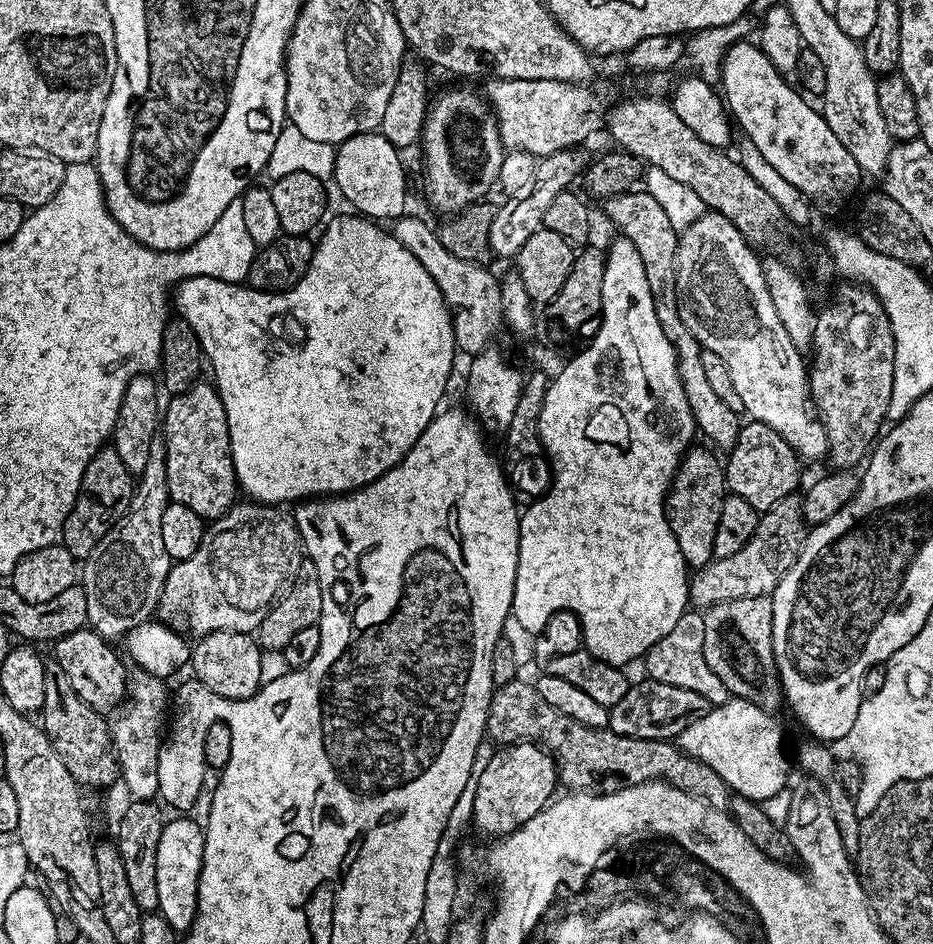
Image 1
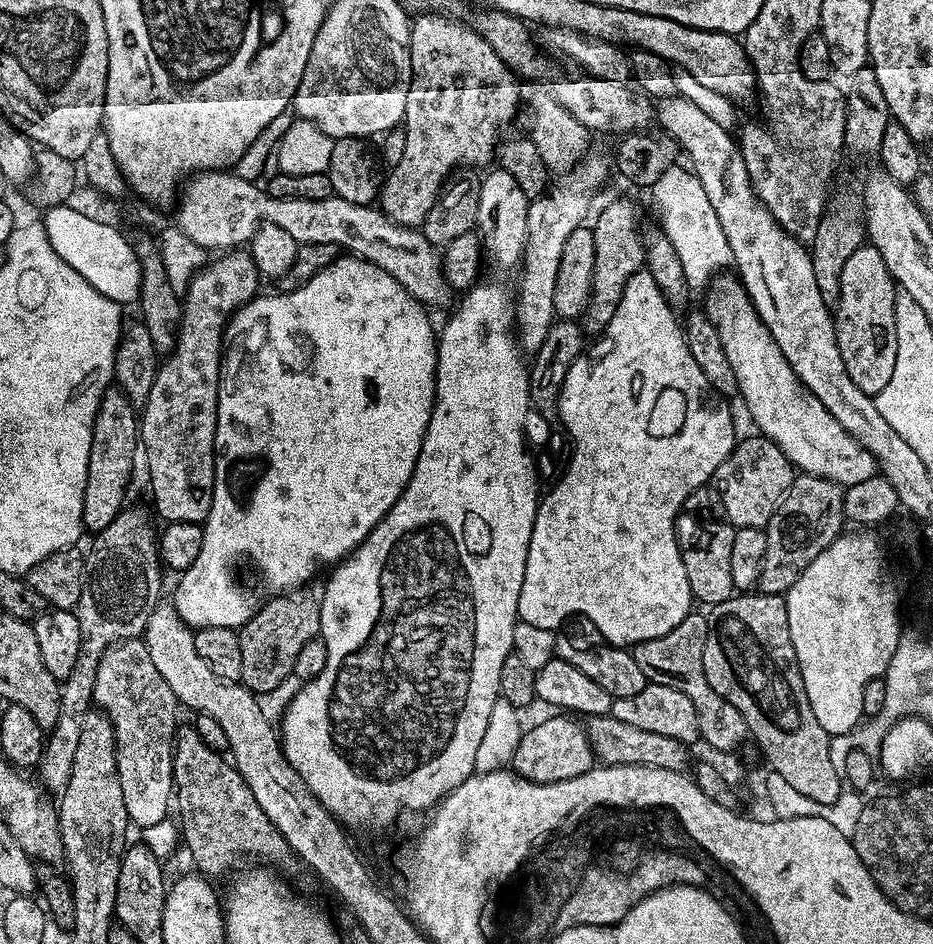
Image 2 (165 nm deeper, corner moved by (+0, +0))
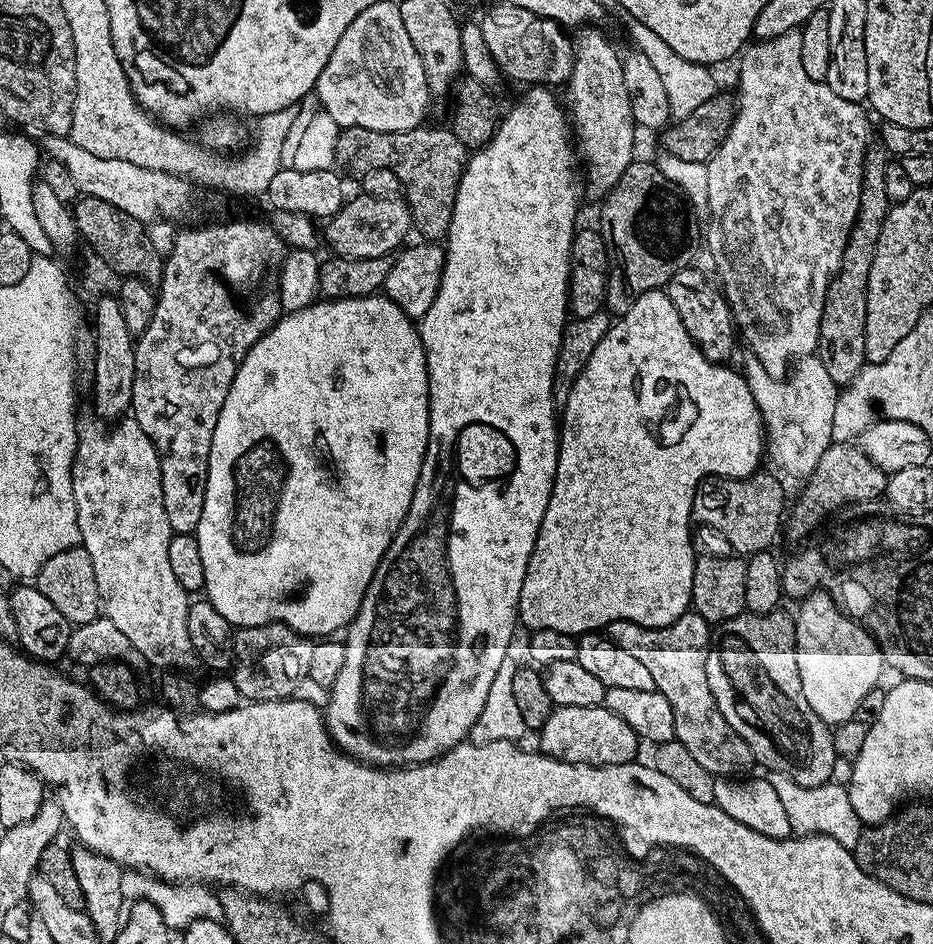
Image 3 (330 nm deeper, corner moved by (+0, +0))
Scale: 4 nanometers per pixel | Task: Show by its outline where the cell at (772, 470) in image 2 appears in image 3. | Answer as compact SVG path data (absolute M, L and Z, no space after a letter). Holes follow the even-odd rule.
M765 470L741 480L713 476L700 481L692 499L692 520L713 528L736 554L766 552L773 546L776 535L782 532L780 519L784 516L786 496L780 490L781 481Z

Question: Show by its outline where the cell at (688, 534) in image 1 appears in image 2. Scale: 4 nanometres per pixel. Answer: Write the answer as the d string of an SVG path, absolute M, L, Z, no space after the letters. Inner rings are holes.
M705 486L688 495L676 517L676 541L682 566L686 566L686 582L690 582L693 597L705 606L726 602L736 592L734 578L730 578L730 553L736 529L718 515L719 508L720 497L711 487Z

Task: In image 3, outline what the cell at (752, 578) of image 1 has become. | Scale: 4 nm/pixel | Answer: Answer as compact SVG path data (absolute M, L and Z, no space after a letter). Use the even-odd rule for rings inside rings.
M831 443L803 485L804 493L796 504L792 525L789 528L787 525L786 532L794 539L800 540L815 524L820 523L830 512L843 504L860 504L863 500L874 499L875 496L883 497L888 486L888 477L889 473L874 466L874 462L870 462L868 455L855 443Z

